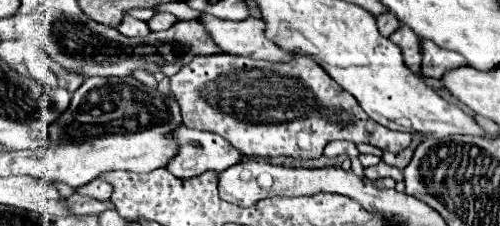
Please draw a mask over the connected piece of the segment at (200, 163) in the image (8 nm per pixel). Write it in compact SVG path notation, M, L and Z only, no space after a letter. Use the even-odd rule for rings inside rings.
M180 126L172 136L178 140L178 154L168 164L168 170L174 174L202 174L206 170L222 172L242 158L228 140L212 132Z

